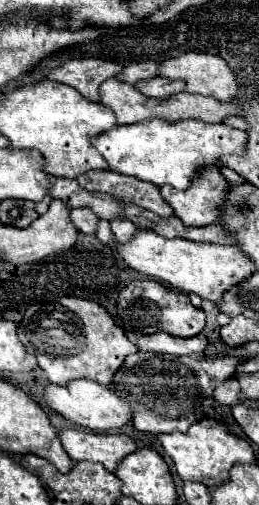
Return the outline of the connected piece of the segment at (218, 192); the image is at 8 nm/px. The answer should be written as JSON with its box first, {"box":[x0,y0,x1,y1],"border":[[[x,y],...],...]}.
{"box":[163,167,229,227],"border":[[[209,167],[201,171],[191,189],[179,191],[171,185],[163,185],[163,199],[173,207],[175,215],[187,227],[205,227],[219,223],[219,209],[227,201],[229,183],[221,175],[219,167]]]}

